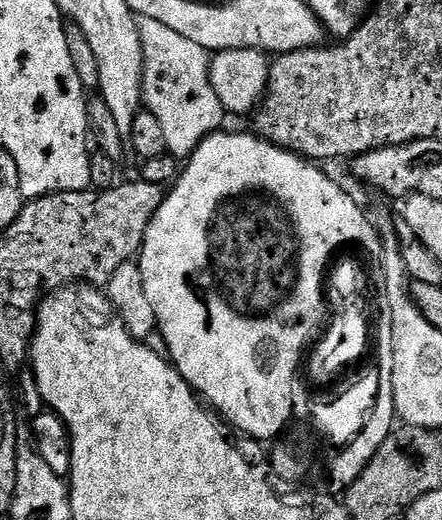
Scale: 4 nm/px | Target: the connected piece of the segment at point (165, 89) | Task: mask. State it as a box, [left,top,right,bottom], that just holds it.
[138,17,228,158]

